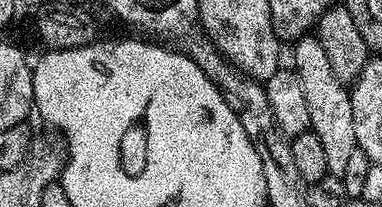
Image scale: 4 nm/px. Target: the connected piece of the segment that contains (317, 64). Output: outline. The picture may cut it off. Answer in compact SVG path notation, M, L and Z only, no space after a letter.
M315 35L303 36L291 45L291 67L298 74L298 82L302 82L302 91L306 94L306 106L310 109L310 131L318 134L326 154L326 166L329 173L341 177L349 162L350 154L357 150L354 138L354 110L352 98L345 81L334 74L330 61L326 58L326 50L322 50L319 39Z

